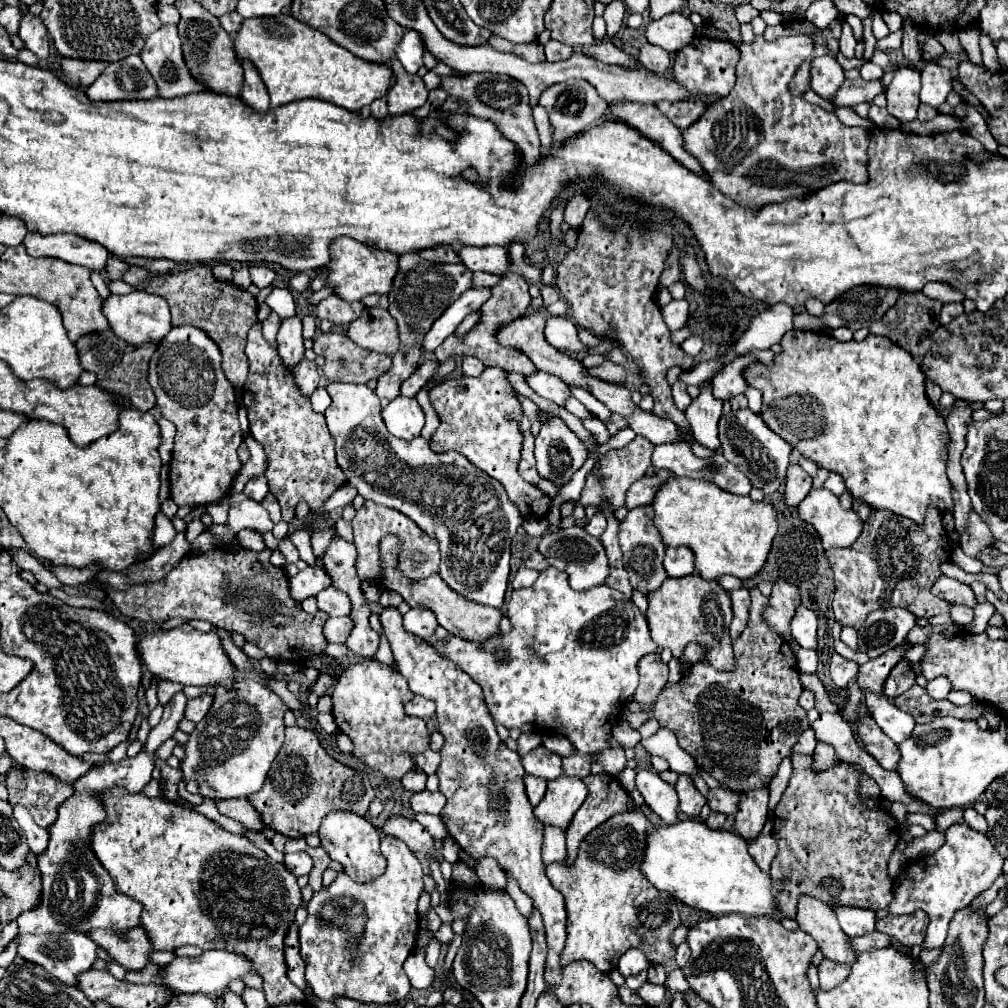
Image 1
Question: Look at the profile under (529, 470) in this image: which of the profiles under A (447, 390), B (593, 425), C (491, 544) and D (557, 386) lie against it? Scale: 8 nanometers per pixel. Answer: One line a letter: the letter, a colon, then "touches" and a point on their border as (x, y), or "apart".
A: touches (520, 453)
B: apart
C: apart
D: apart

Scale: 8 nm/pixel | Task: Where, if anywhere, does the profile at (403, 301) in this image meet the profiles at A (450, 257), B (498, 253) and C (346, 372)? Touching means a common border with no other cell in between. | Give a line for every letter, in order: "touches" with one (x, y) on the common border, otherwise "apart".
A: touches (436, 261)
B: touches (467, 267)
C: touches (388, 369)

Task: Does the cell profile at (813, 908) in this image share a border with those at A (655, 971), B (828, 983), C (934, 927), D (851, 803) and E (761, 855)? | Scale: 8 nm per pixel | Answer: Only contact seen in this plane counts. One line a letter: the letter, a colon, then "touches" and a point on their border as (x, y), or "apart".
A: apart
B: touches (838, 962)
C: apart
D: touches (815, 899)
E: apart

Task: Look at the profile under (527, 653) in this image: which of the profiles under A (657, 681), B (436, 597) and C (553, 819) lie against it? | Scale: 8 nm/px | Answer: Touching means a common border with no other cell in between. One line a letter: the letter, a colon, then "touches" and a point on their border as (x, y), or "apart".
A: touches (638, 672)
B: touches (471, 640)
C: touches (573, 776)

